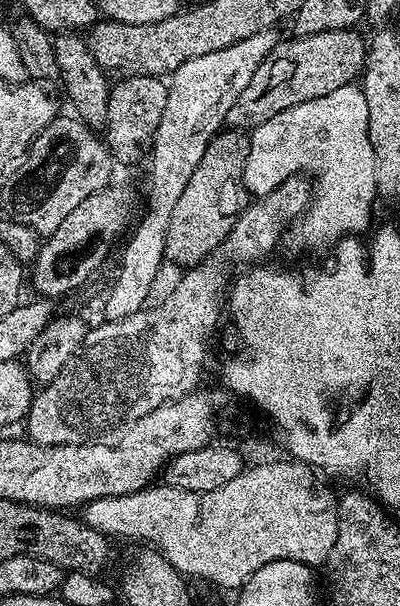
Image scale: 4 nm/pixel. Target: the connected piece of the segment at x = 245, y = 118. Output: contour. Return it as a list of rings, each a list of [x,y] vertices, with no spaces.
[[[354,29],[330,31],[291,37],[287,43],[279,41],[233,105],[225,126],[253,129],[264,125],[268,117],[292,109],[292,105],[304,105],[304,101],[324,97],[324,93],[332,93],[332,89],[351,86],[363,74],[368,56],[367,40],[361,39],[356,32]]]

